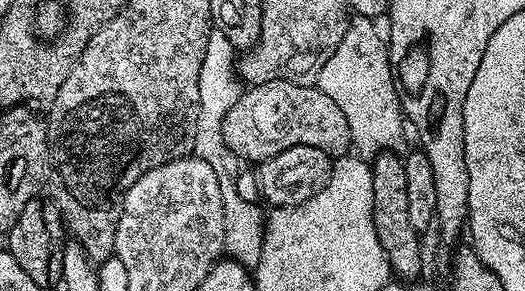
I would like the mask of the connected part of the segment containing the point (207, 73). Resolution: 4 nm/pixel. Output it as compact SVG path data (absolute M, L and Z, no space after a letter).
M217 28L211 31L208 48L205 49L204 62L200 68L200 105L197 108L196 140L194 141L193 157L206 160L212 166L216 174L216 180L220 185L222 201L226 200L226 190L234 186L234 194L237 194L236 180L242 172L242 164L239 158L228 148L223 140L224 116L228 109L236 104L236 100L242 91L242 84L237 75L236 51L231 41Z

